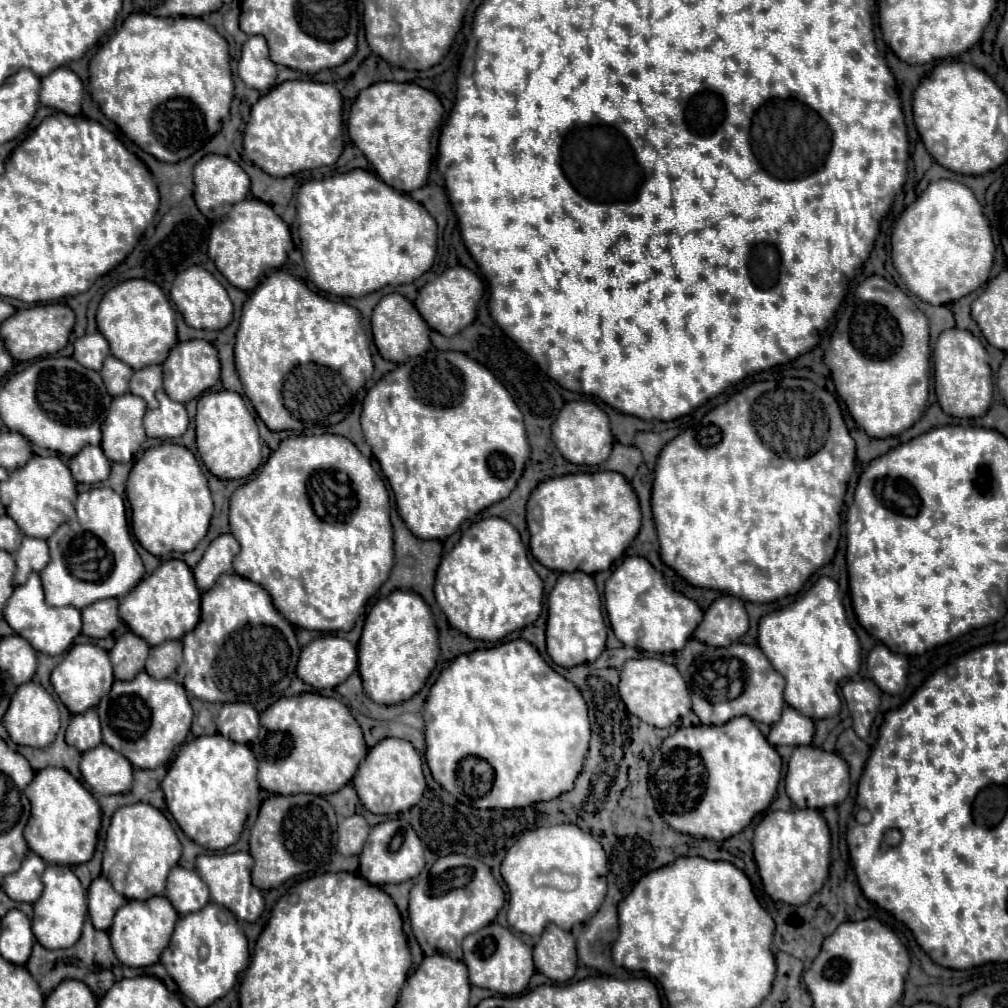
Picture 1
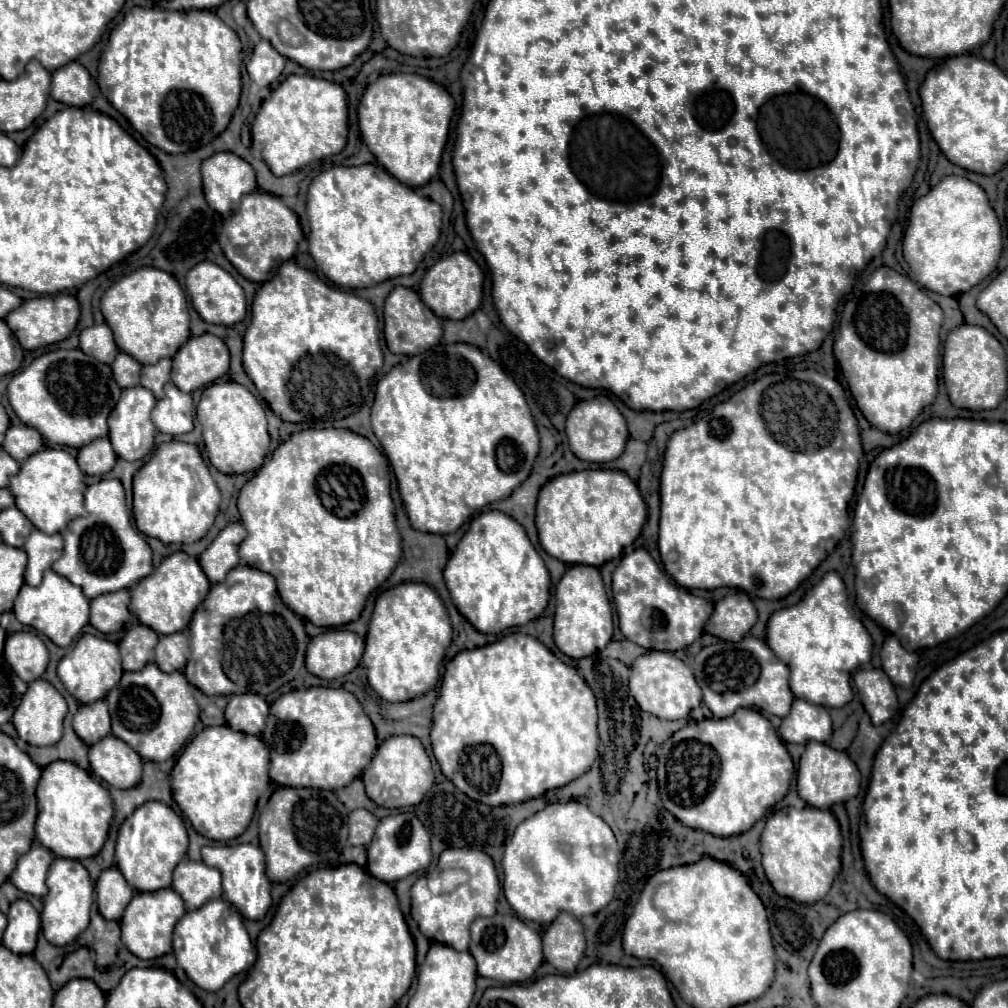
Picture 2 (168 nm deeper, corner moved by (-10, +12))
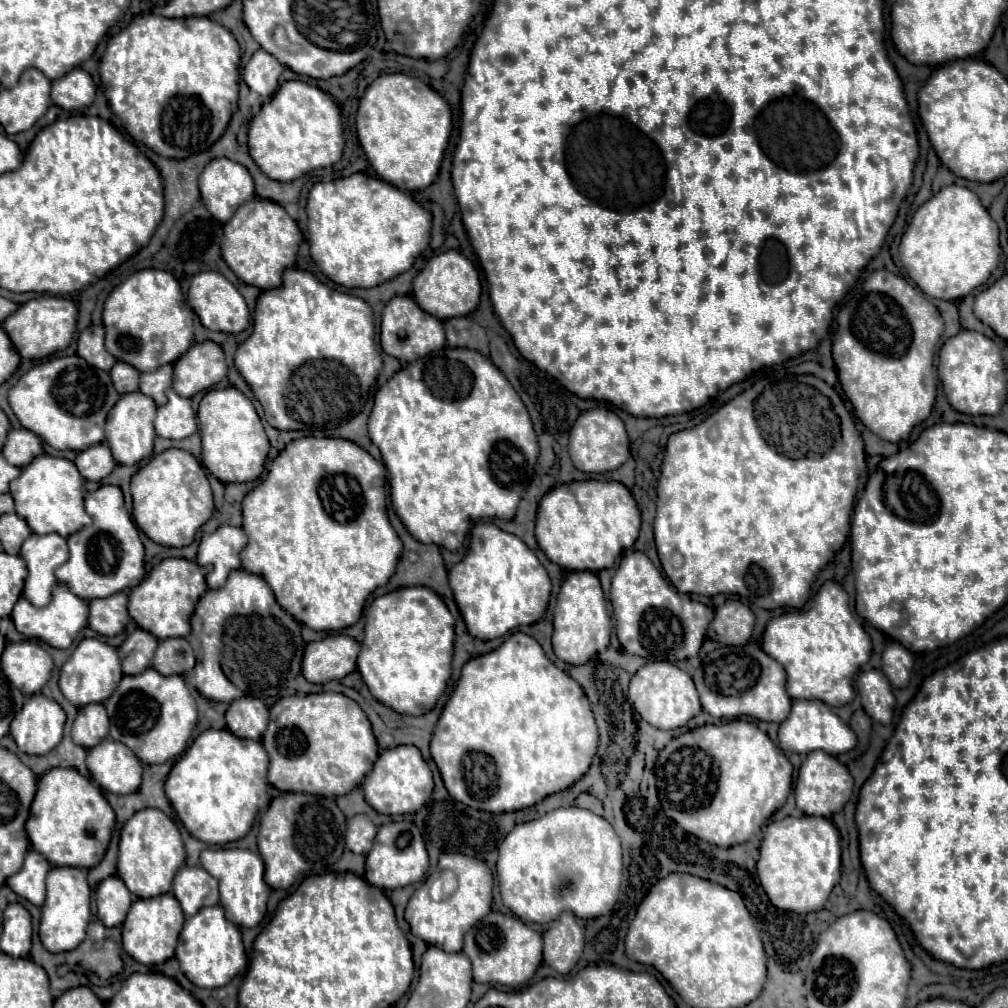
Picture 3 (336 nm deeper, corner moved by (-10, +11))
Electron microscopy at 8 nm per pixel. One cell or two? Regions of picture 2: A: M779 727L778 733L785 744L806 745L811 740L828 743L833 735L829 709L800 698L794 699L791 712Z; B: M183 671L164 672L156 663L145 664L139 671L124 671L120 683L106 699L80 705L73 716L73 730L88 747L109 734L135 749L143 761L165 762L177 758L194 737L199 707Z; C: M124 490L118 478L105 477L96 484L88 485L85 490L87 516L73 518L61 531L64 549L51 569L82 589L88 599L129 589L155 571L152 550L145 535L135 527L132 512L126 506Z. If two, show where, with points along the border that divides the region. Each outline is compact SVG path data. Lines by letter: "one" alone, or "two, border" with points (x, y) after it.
A: one
B: two, border (105, 699), (110, 714), (111, 732)
C: one

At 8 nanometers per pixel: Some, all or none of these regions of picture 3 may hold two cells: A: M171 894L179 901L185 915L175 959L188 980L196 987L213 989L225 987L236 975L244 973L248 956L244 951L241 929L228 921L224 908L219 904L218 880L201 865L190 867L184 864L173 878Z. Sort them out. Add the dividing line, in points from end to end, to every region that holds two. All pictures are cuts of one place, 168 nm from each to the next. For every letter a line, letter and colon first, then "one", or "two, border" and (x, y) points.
A: two, border (218, 904), (203, 906), (193, 915), (185, 918)

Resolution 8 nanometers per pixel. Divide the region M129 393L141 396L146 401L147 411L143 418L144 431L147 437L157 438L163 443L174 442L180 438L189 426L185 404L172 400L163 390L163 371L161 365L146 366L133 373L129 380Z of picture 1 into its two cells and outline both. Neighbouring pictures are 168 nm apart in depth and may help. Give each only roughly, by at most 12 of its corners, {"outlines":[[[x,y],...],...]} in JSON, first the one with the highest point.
{"outlines":[[[161,365],[138,369],[129,393],[141,396],[147,409],[158,407],[163,389]],[[157,390],[143,418],[147,437],[174,442],[189,426],[185,404]]]}

